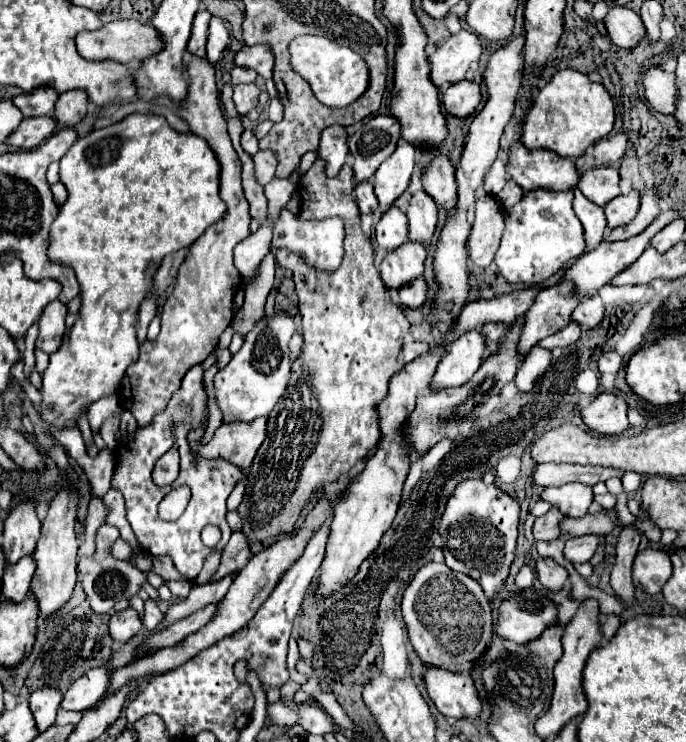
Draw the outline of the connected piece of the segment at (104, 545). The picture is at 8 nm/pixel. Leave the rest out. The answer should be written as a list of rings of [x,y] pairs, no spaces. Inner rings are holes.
[[[101,524],[97,534],[95,534],[95,544],[97,550],[87,556],[81,558],[79,562],[79,570],[81,570],[81,584],[85,588],[85,594],[91,602],[91,608],[95,608],[95,612],[111,612],[113,606],[123,600],[123,598],[133,598],[137,596],[137,592],[143,588],[143,584],[147,584],[147,574],[137,570],[133,564],[129,562],[119,562],[113,558],[111,554],[111,546],[115,544],[115,540],[119,538],[119,530],[109,526],[109,524]]]

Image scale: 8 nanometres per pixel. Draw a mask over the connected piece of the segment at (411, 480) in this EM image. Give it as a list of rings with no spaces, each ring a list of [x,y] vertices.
[[[424,456],[418,458],[414,463],[411,463],[410,471],[403,487],[401,502],[405,501],[409,497],[413,487],[420,479],[422,474],[423,460]]]

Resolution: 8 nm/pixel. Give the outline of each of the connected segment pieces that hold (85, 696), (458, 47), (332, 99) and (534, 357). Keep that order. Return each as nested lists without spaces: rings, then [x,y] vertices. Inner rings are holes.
[[[91,668],[91,672],[83,674],[79,680],[73,682],[73,686],[65,692],[61,708],[65,710],[87,710],[89,706],[97,704],[103,696],[103,692],[107,690],[109,684],[109,668]]]
[[[461,30],[443,42],[435,54],[429,56],[431,80],[443,88],[447,84],[459,82],[465,78],[471,62],[477,62],[481,56],[481,42],[477,34]]]
[[[297,36],[289,44],[291,52],[291,68],[309,82],[315,96],[335,108],[343,108],[351,104],[351,100],[359,98],[367,88],[367,66],[359,58],[359,54],[351,52],[347,46],[339,46],[323,36]]]
[[[535,346],[531,350],[531,354],[527,354],[527,358],[519,364],[519,370],[515,376],[515,386],[521,392],[531,392],[535,388],[535,384],[539,382],[539,378],[545,374],[549,362],[551,362],[551,352]]]

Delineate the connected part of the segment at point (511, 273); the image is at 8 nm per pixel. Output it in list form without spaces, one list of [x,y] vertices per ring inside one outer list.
[[[533,190],[505,212],[505,232],[495,264],[509,282],[543,284],[585,250],[583,228],[573,212],[573,192]]]

